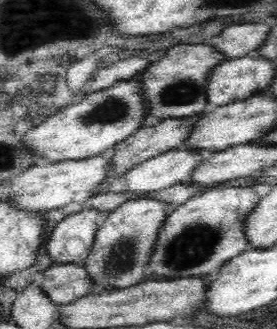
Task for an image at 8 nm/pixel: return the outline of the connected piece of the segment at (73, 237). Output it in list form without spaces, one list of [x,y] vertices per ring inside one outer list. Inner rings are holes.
[[[89,207],[66,216],[52,230],[47,254],[57,264],[83,265],[104,215]]]

